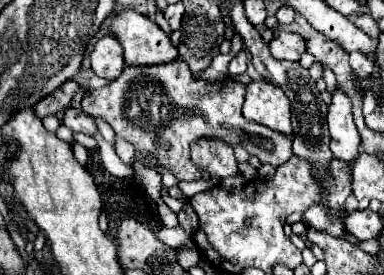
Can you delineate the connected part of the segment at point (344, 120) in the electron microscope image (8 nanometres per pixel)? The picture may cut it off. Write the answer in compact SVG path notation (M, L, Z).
M336 89L332 95L332 105L328 107L328 127L330 127L330 149L336 159L344 163L354 163L360 157L360 133L352 121L352 103L350 99Z

